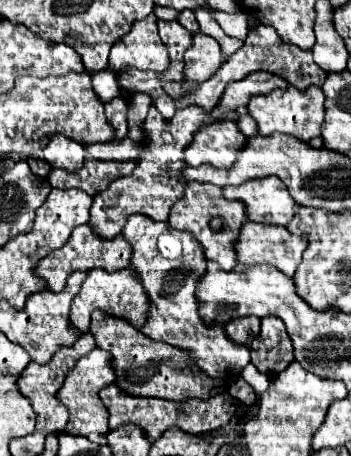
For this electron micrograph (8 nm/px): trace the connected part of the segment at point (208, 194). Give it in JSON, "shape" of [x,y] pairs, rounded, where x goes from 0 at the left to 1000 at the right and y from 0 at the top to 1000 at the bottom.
{"shape":[[[533,399],[521,430],[493,447],[476,491],[499,504],[544,509],[550,522],[573,535],[584,566],[624,575],[635,592],[658,592],[670,575],[670,557],[658,557],[658,531],[670,531],[670,513],[681,513],[681,496],[704,482],[692,443],[641,439],[624,408],[590,408],[578,399]]]}

